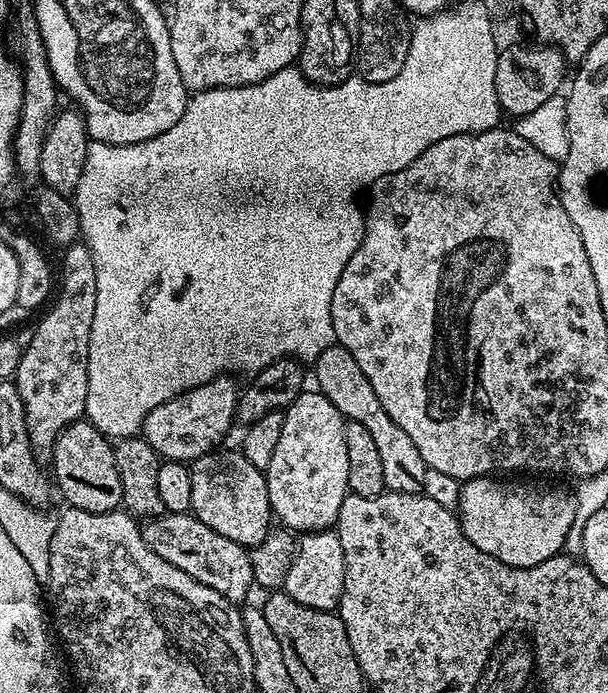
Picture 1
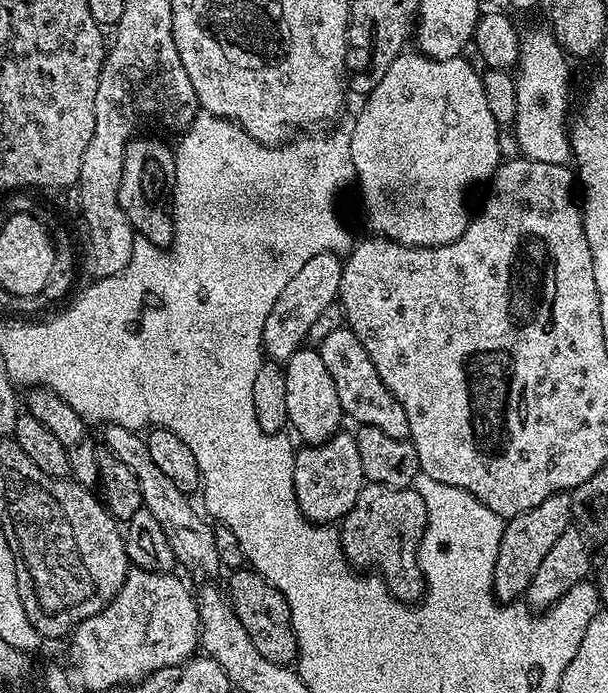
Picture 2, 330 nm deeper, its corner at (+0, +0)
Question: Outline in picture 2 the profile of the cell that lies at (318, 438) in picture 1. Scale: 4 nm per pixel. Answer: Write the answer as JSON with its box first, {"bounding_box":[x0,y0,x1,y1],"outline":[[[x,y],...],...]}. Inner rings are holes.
{"bounding_box":[283,346,346,445],"outline":[[[312,346],[302,347],[287,360],[283,369],[286,378],[286,414],[291,431],[296,431],[304,439],[305,445],[321,444],[341,431],[340,419],[345,419],[346,414],[338,402],[334,378],[330,378],[330,370],[326,370],[319,351]]]}

